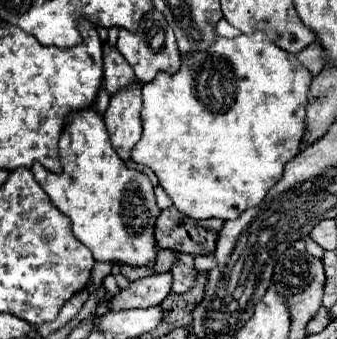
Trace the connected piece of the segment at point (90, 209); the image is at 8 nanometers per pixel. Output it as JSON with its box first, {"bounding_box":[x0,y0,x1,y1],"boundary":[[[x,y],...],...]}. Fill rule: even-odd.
{"bounding_box":[31,107,161,265],"boundary":[[[85,107],[85,111],[69,113],[69,119],[61,133],[59,153],[61,153],[61,165],[63,165],[63,171],[59,175],[55,175],[53,171],[47,171],[41,163],[33,163],[31,171],[37,183],[51,197],[53,205],[71,219],[73,233],[83,245],[91,249],[95,261],[115,261],[115,263],[125,263],[125,265],[153,265],[155,253],[157,253],[153,229],[161,213],[161,209],[155,203],[153,183],[149,181],[145,173],[137,169],[129,169],[125,161],[113,151],[103,115],[97,113],[95,107]]]}

